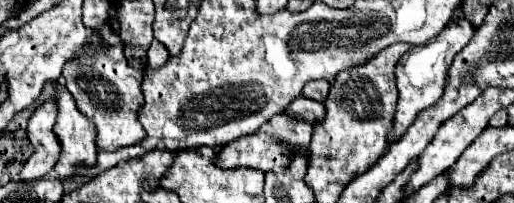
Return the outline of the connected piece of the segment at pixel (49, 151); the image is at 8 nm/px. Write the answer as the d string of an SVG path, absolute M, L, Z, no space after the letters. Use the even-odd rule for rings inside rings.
M49 101L49 103L43 103L29 119L27 137L31 145L35 147L35 153L23 165L19 173L21 179L33 181L33 179L45 177L47 173L51 173L53 165L59 161L61 147L59 147L59 139L55 139L55 133L53 133L57 113L59 111L55 107L55 101Z

